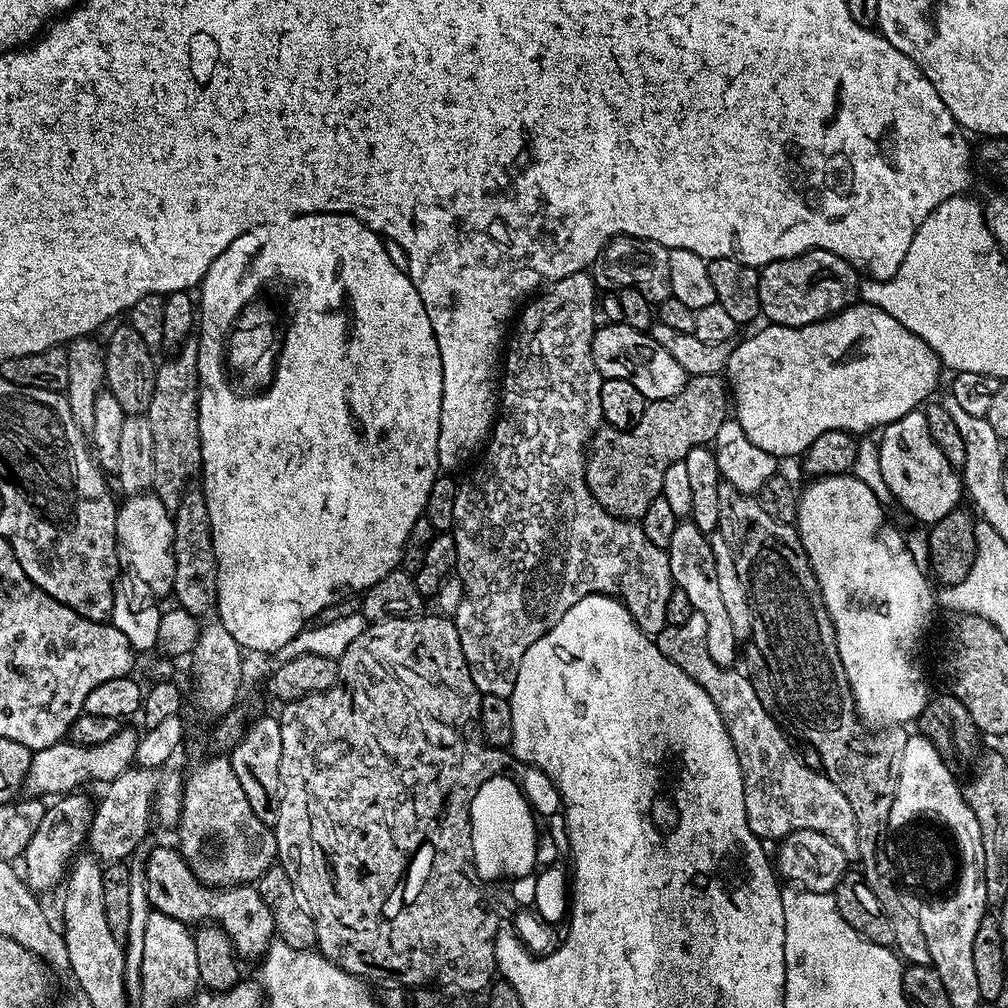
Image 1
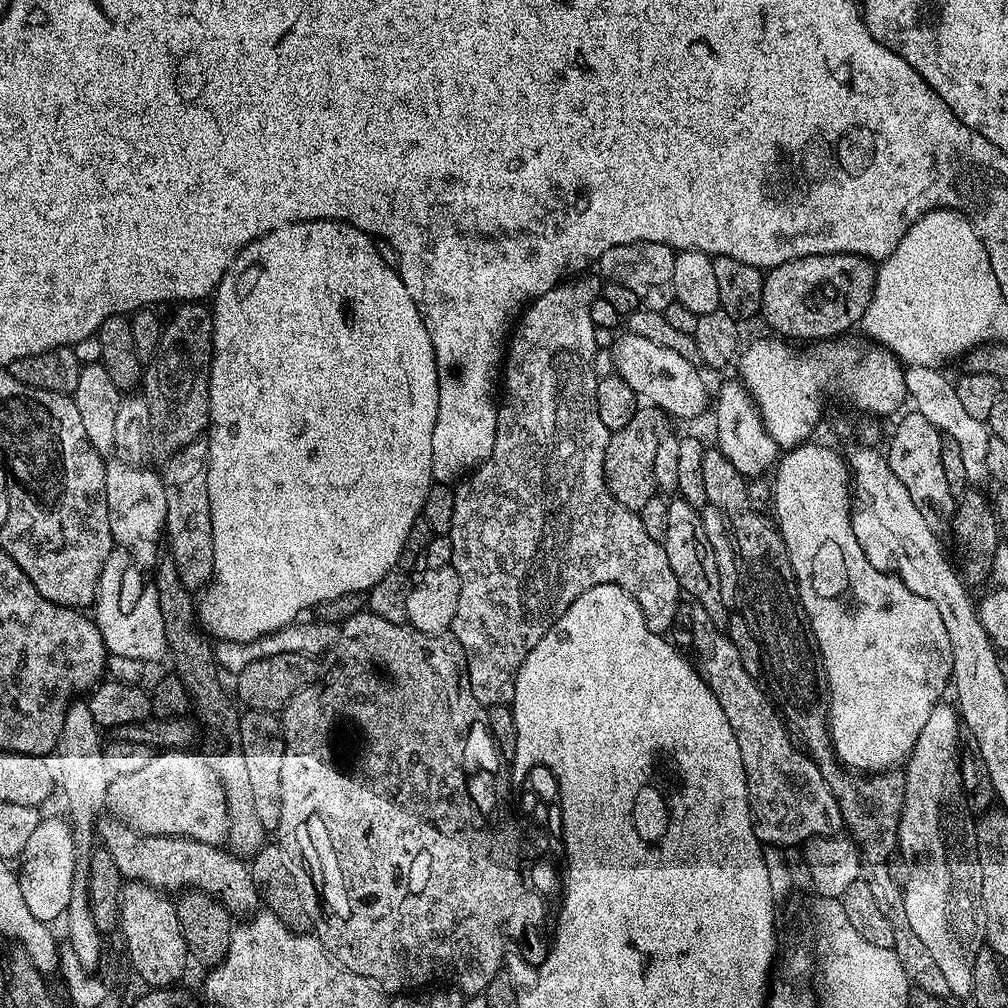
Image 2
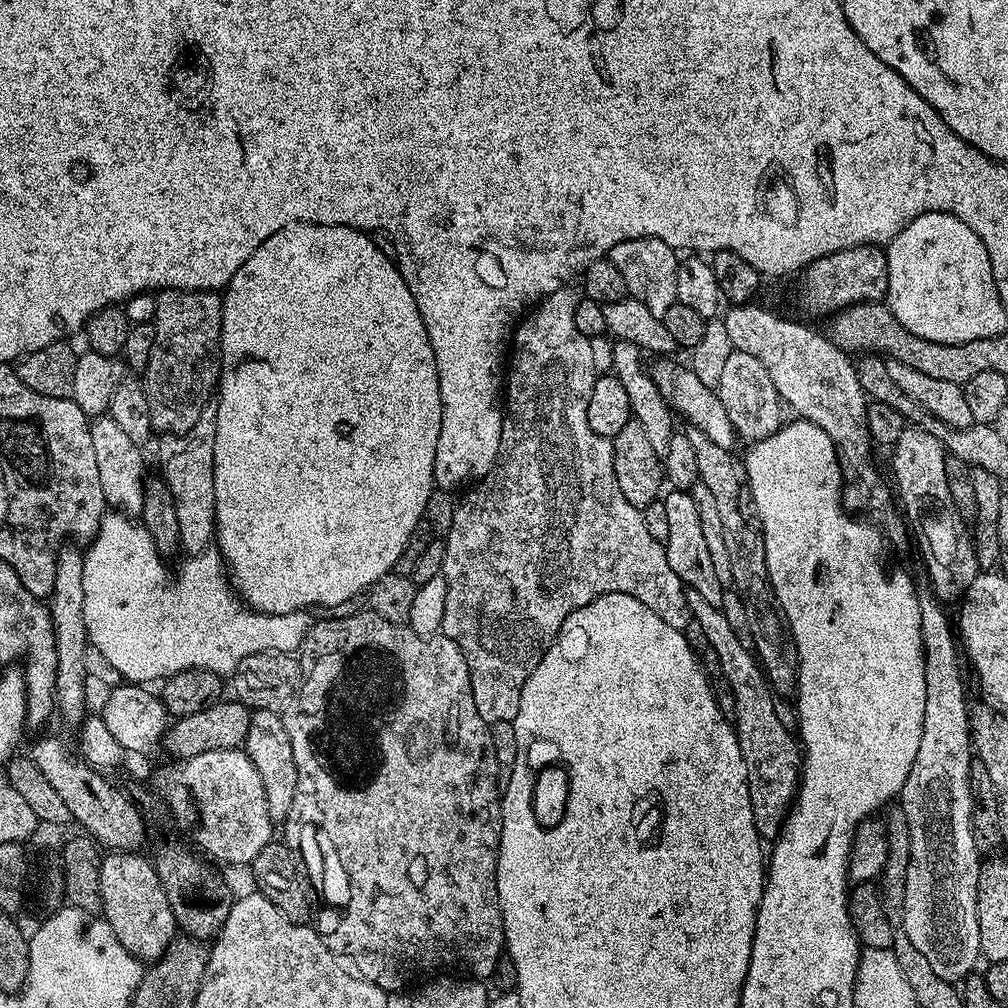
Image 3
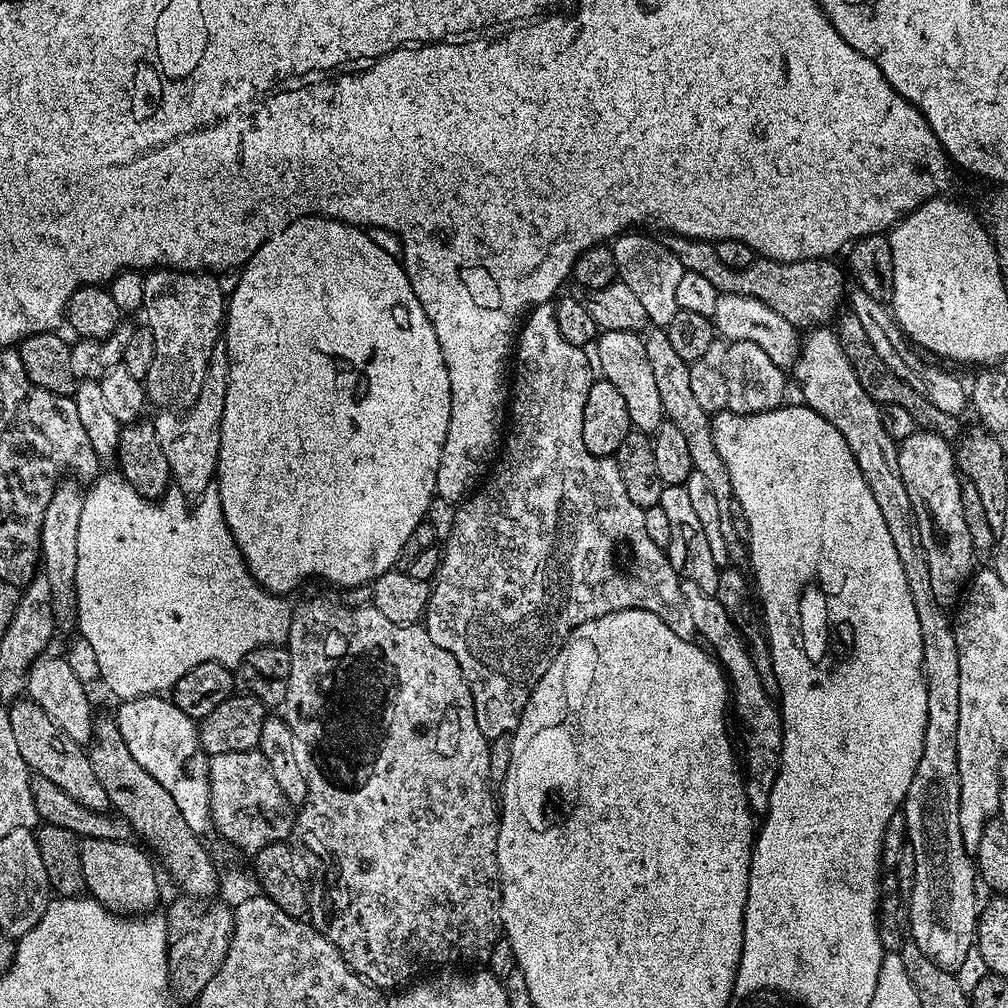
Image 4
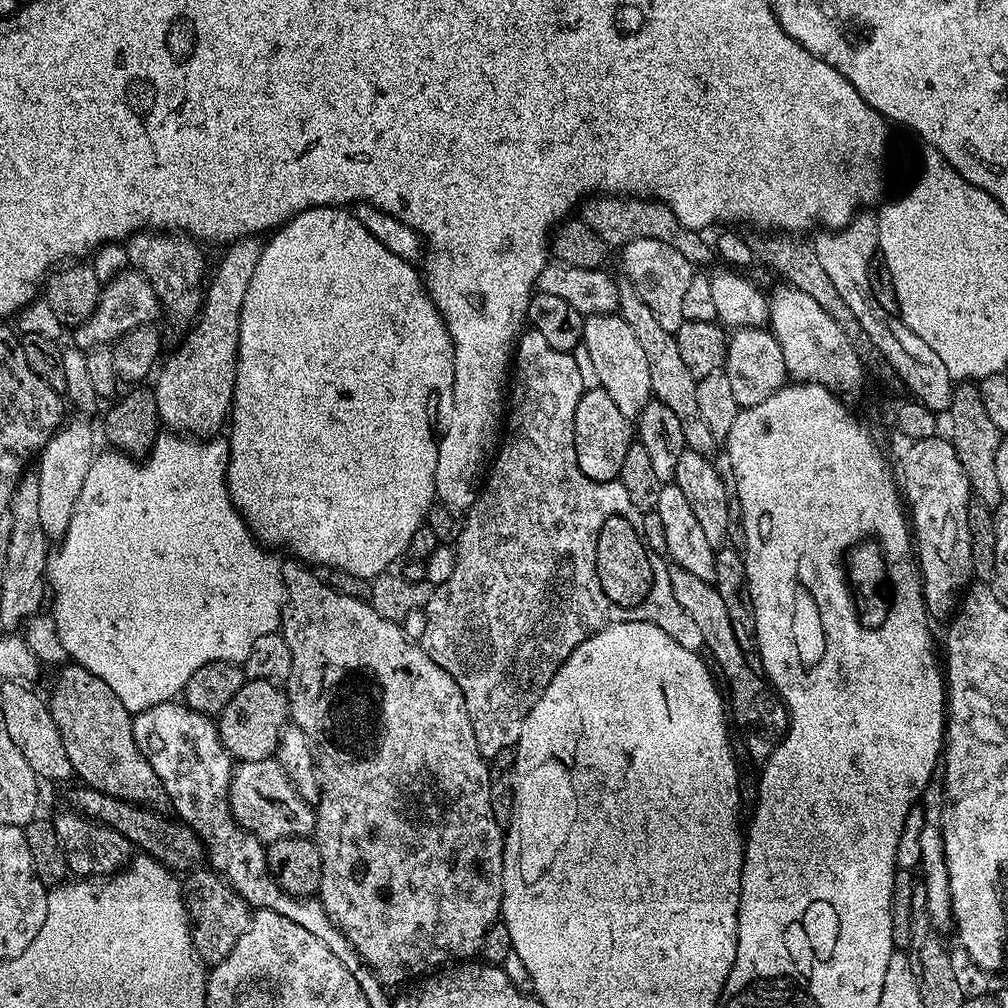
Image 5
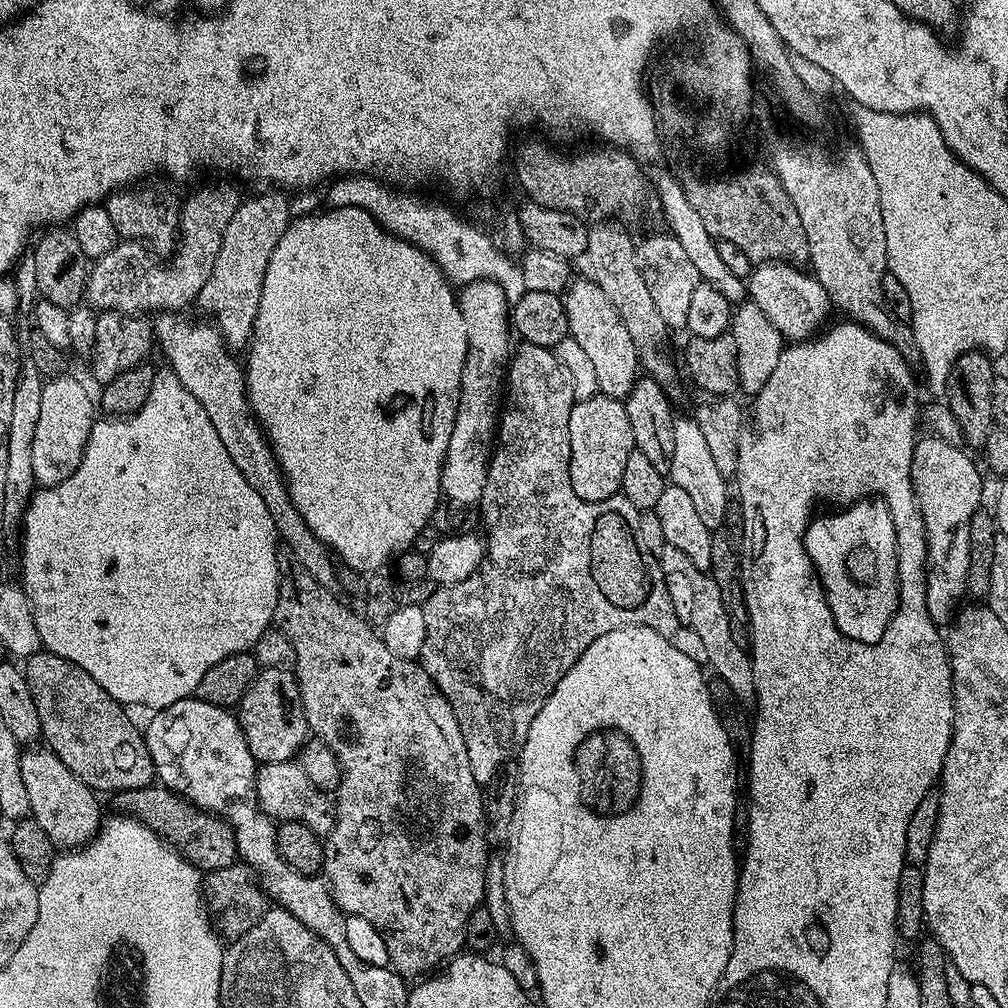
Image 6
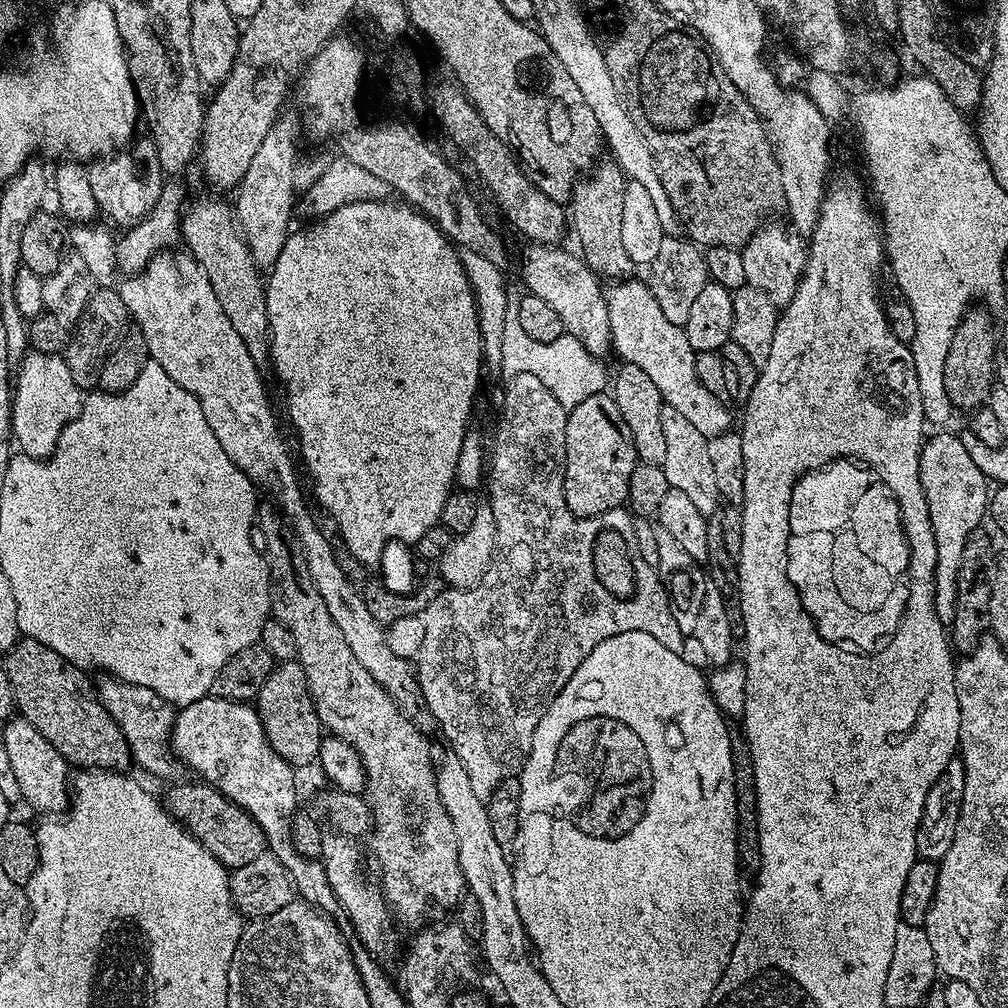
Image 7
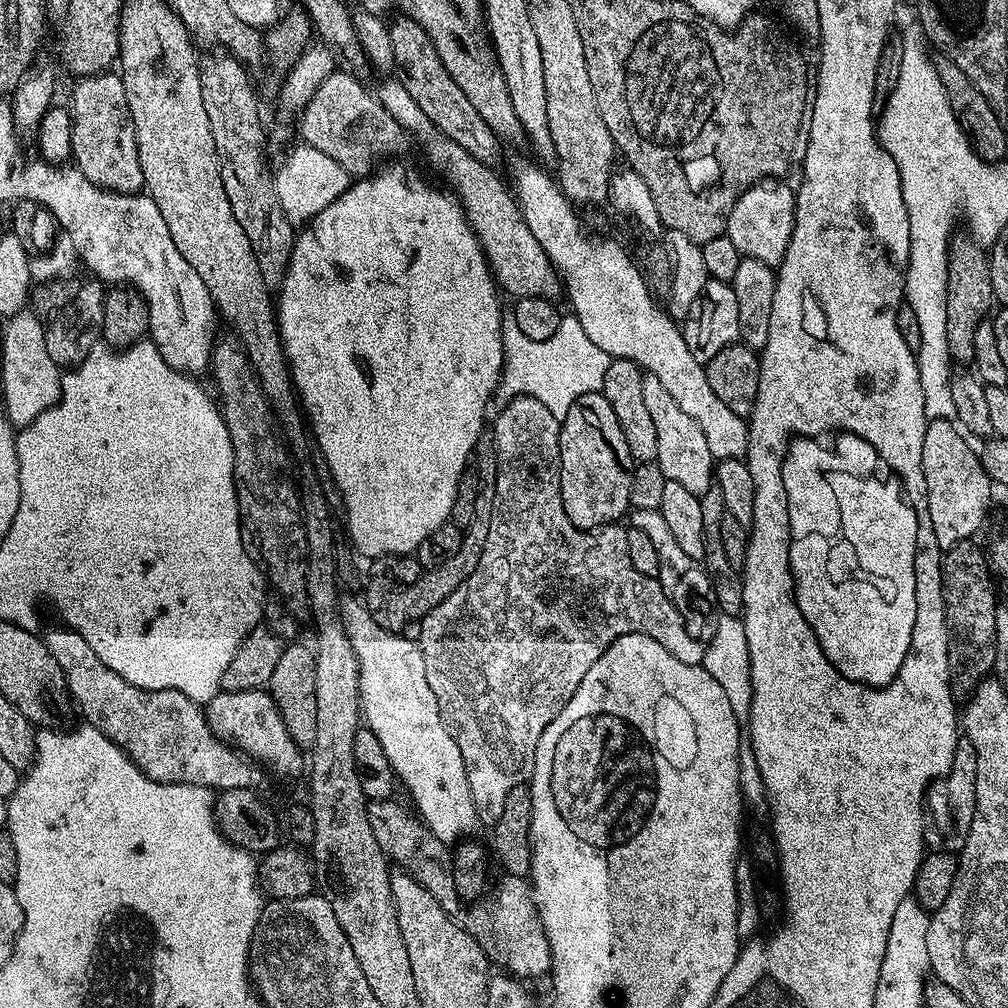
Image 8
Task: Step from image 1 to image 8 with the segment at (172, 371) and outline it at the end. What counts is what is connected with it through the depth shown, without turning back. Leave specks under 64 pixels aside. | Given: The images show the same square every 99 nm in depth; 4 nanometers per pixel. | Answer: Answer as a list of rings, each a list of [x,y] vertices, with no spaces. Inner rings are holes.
[[[105,70],[95,76],[75,81],[72,88],[72,154],[75,167],[90,182],[109,192],[136,194],[143,189],[142,162],[138,160],[138,142],[134,122],[126,102],[124,87],[115,71]]]

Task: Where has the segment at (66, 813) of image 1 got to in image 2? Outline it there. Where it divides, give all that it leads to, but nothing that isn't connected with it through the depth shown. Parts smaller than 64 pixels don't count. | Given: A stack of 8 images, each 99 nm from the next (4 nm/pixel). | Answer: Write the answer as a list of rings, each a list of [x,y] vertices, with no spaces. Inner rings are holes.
[[[45,815],[38,822],[34,834],[26,842],[26,850],[18,864],[18,875],[22,886],[22,898],[30,914],[38,922],[52,926],[55,920],[65,915],[70,906],[70,890],[76,869],[76,851],[72,837],[72,825],[63,815]]]

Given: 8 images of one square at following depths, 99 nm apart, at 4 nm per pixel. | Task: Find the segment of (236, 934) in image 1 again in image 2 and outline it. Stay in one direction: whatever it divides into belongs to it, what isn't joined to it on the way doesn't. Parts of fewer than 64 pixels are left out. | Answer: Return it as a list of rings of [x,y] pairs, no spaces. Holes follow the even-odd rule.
[[[111,814],[101,815],[97,820],[96,835],[110,858],[114,858],[114,866],[118,866],[125,881],[148,884],[165,894],[180,894],[185,890],[205,892],[225,904],[236,918],[247,917],[261,907],[262,901],[256,892],[251,867],[223,847],[185,836],[147,836],[135,832]]]

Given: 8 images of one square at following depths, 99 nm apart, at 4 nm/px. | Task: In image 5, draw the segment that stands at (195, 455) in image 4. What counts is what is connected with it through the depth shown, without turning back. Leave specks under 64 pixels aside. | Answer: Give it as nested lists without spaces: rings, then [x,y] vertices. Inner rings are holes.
[[[246,236],[242,240],[234,240],[223,249],[224,257],[216,268],[216,273],[211,273],[204,290],[204,302],[196,319],[191,325],[188,337],[176,348],[176,353],[165,359],[155,373],[154,391],[156,405],[161,421],[169,429],[183,430],[188,434],[195,434],[200,438],[208,438],[220,427],[225,427],[232,411],[232,395],[236,381],[236,367],[238,366],[238,326],[242,314],[242,302],[246,298],[246,289],[250,287],[250,278],[254,278],[254,266],[258,266],[262,244],[255,236]]]

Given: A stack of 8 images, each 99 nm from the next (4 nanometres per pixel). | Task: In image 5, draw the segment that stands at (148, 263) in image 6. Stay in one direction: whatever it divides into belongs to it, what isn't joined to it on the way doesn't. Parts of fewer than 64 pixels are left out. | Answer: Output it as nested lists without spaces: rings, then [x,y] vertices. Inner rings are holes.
[[[125,270],[101,287],[96,308],[84,323],[75,325],[75,343],[84,350],[104,350],[116,343],[121,336],[143,324],[159,321],[162,316],[160,300],[154,294],[154,286],[139,270]]]

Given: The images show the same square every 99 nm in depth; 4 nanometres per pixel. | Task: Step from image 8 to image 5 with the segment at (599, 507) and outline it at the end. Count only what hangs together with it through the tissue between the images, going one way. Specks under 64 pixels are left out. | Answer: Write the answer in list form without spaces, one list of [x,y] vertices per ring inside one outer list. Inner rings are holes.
[[[600,387],[587,389],[574,410],[574,446],[582,474],[591,480],[615,480],[622,470],[626,450],[634,442],[633,421],[618,411],[616,405]]]

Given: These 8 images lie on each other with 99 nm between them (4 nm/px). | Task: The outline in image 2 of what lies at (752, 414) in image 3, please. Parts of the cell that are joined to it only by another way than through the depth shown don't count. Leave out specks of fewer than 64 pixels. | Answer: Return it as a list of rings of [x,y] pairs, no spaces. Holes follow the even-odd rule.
[[[739,379],[728,380],[720,389],[714,392],[714,408],[716,404],[716,440],[715,447],[726,454],[726,459],[738,474],[745,478],[760,476],[764,471],[771,469],[778,460],[778,449],[774,438],[766,430],[766,426],[760,417],[760,411],[756,408],[754,398],[740,383]]]

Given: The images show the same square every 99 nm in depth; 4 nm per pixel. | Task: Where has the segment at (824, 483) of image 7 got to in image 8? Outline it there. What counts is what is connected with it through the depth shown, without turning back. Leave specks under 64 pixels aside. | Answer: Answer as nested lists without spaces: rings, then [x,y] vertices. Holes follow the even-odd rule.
[[[840,432],[833,444],[823,444],[825,441],[820,438],[796,438],[788,445],[788,453],[784,456],[782,466],[782,482],[786,486],[786,498],[788,499],[788,532],[792,536],[806,536],[810,532],[834,532],[838,526],[838,506],[836,506],[836,492],[832,492],[824,480],[810,474],[800,474],[798,464],[806,464],[808,458],[820,458],[824,462],[846,462],[852,464],[860,458],[860,454],[872,454],[874,446],[866,442],[853,432]],[[812,482],[812,484],[810,484]],[[796,484],[796,486],[794,486]],[[794,490],[794,492],[792,492]],[[810,490],[810,492],[800,492]]]

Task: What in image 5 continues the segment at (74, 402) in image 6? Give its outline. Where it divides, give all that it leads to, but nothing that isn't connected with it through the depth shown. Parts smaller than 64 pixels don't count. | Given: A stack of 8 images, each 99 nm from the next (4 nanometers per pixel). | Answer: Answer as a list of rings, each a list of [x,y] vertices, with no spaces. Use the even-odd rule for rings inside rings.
[[[76,418],[80,420],[72,420],[67,424],[67,422],[61,423],[59,427],[53,431],[52,437],[44,443],[44,449],[42,450],[42,470],[36,473],[38,480],[39,489],[39,521],[42,522],[42,530],[44,530],[49,537],[59,538],[64,535],[64,531],[70,526],[70,518],[74,514],[74,506],[78,502],[78,494],[82,494],[82,486],[86,483],[86,474],[90,474],[90,466],[92,465],[94,459],[94,451],[92,452],[92,428],[87,424],[87,419]]]

